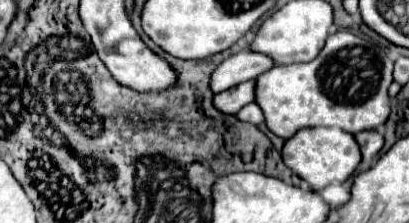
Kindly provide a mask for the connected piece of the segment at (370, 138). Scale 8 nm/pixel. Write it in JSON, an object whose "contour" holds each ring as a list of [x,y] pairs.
{"contour":[[[374,130],[374,132],[360,132],[354,138],[356,138],[358,146],[360,146],[364,162],[370,162],[372,158],[376,158],[378,152],[380,152],[380,148],[384,146],[384,136],[378,130]]]}

